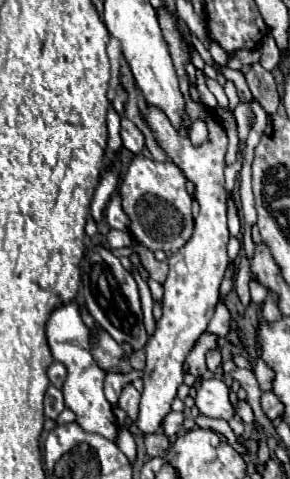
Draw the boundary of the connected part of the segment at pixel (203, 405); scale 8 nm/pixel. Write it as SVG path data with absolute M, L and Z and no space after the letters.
M202 379L196 393L196 407L206 417L220 417L230 421L234 417L234 407L228 401L230 389L220 379Z

